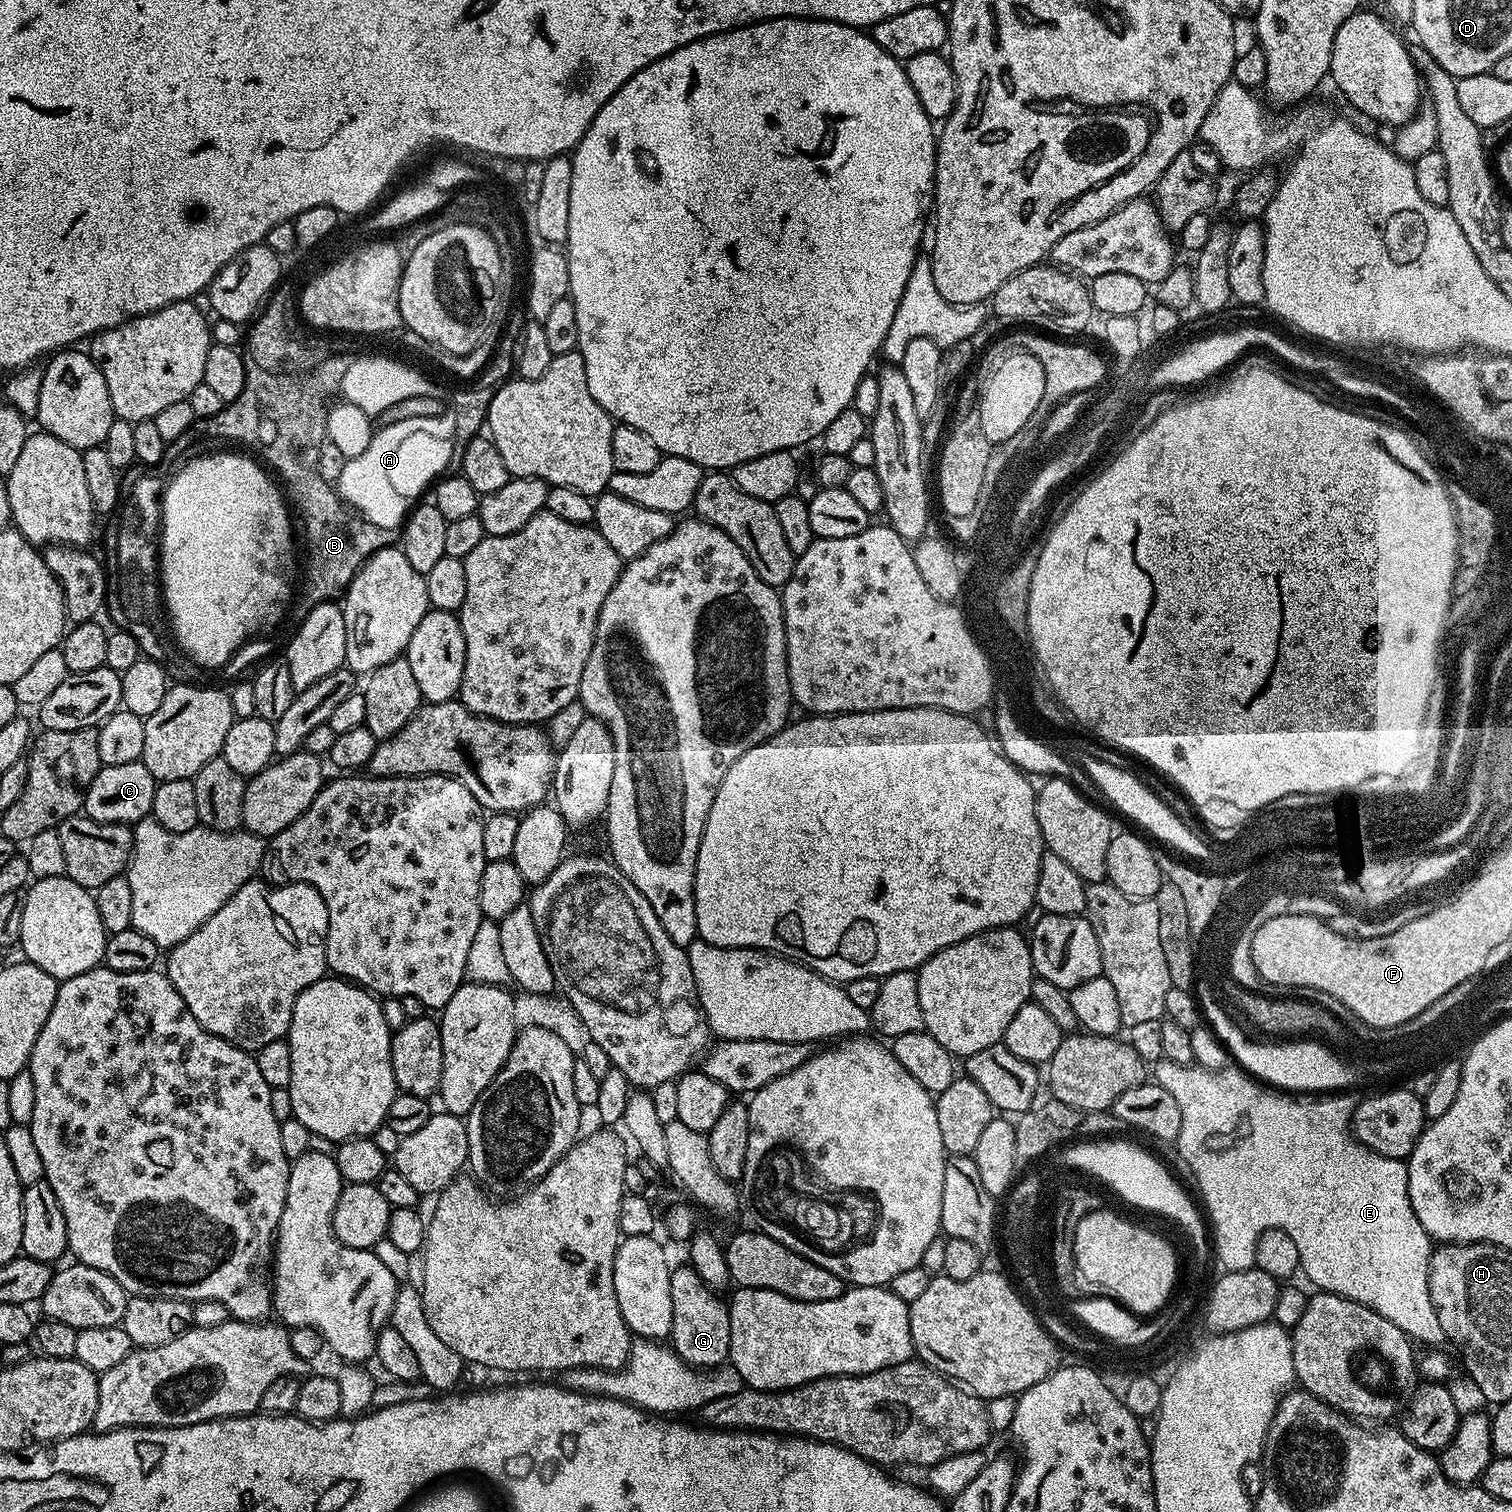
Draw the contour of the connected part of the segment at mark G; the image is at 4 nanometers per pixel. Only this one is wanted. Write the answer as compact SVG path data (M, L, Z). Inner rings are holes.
M691 1266L672 1268L670 1278L670 1306L674 1309L670 1347L691 1368L711 1370L728 1360L730 1350L729 1305L704 1284Z

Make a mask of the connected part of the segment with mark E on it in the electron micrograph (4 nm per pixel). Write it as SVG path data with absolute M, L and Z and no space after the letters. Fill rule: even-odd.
M1163 1058L1154 1064L1156 1076L1155 1083L1160 1084L1163 1090L1168 1090L1178 1102L1182 1112L1181 1132L1174 1141L1174 1148L1180 1152L1182 1158L1192 1171L1200 1192L1204 1195L1203 1207L1206 1209L1207 1219L1210 1221L1210 1232L1214 1237L1214 1252L1220 1259L1221 1269L1237 1272L1253 1267L1256 1263L1256 1247L1260 1241L1260 1235L1266 1230L1277 1228L1286 1230L1290 1238L1294 1238L1294 1246L1298 1246L1298 1258L1300 1259L1300 1272L1308 1275L1308 1280L1313 1289L1321 1292L1333 1292L1339 1296L1350 1298L1367 1308L1373 1308L1382 1318L1394 1322L1398 1330L1402 1330L1413 1341L1421 1340L1426 1346L1440 1346L1445 1343L1442 1326L1438 1326L1438 1314L1434 1314L1434 1306L1430 1302L1430 1282L1428 1271L1430 1270L1430 1258L1434 1251L1434 1241L1426 1234L1422 1222L1414 1214L1408 1197L1408 1166L1404 1160L1386 1158L1374 1150L1370 1150L1361 1144L1352 1135L1353 1101L1348 1101L1344 1094L1324 1094L1319 1098L1297 1098L1292 1094L1285 1094L1258 1079L1253 1078L1247 1072L1236 1066L1227 1066L1220 1071L1197 1066L1195 1063L1179 1064Z

